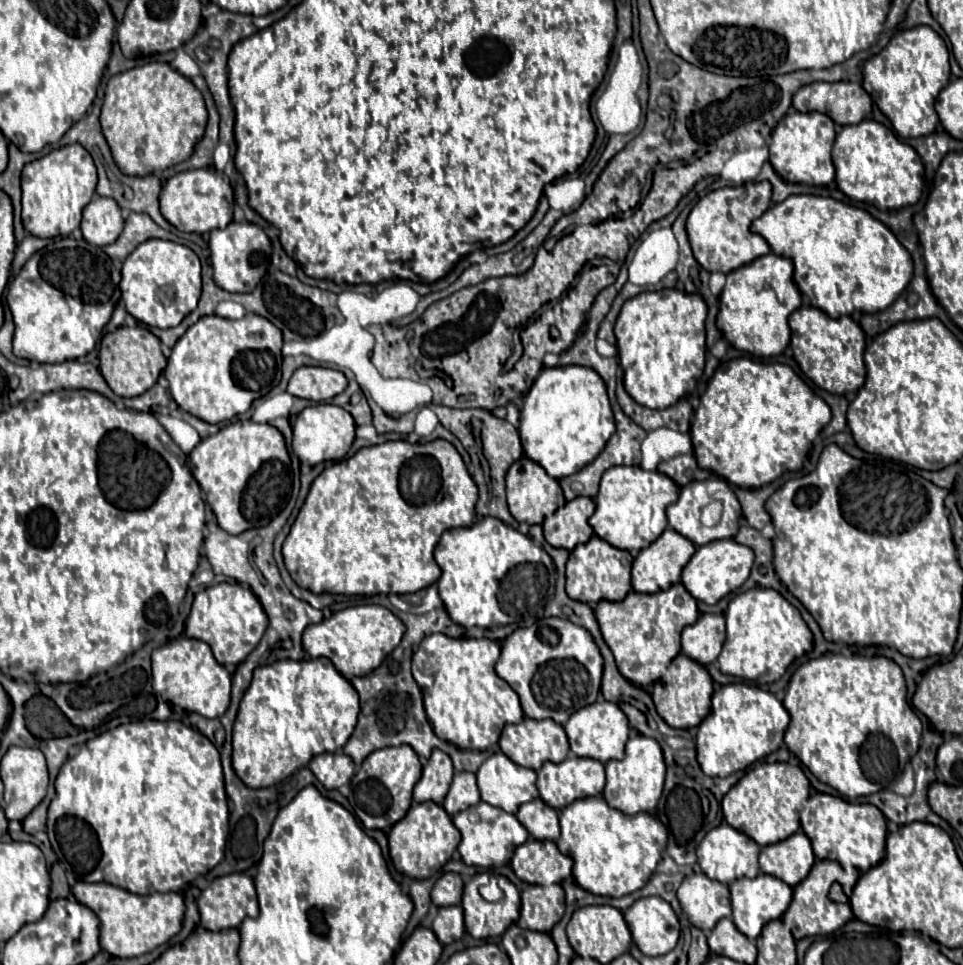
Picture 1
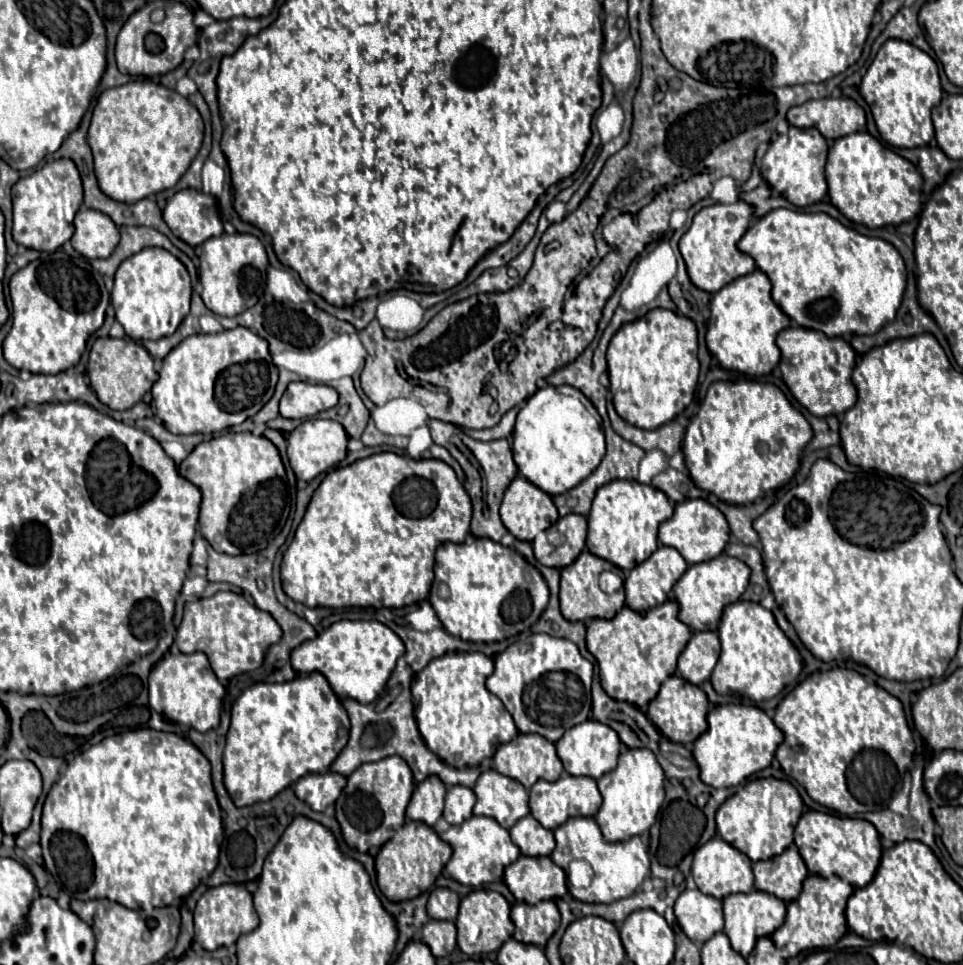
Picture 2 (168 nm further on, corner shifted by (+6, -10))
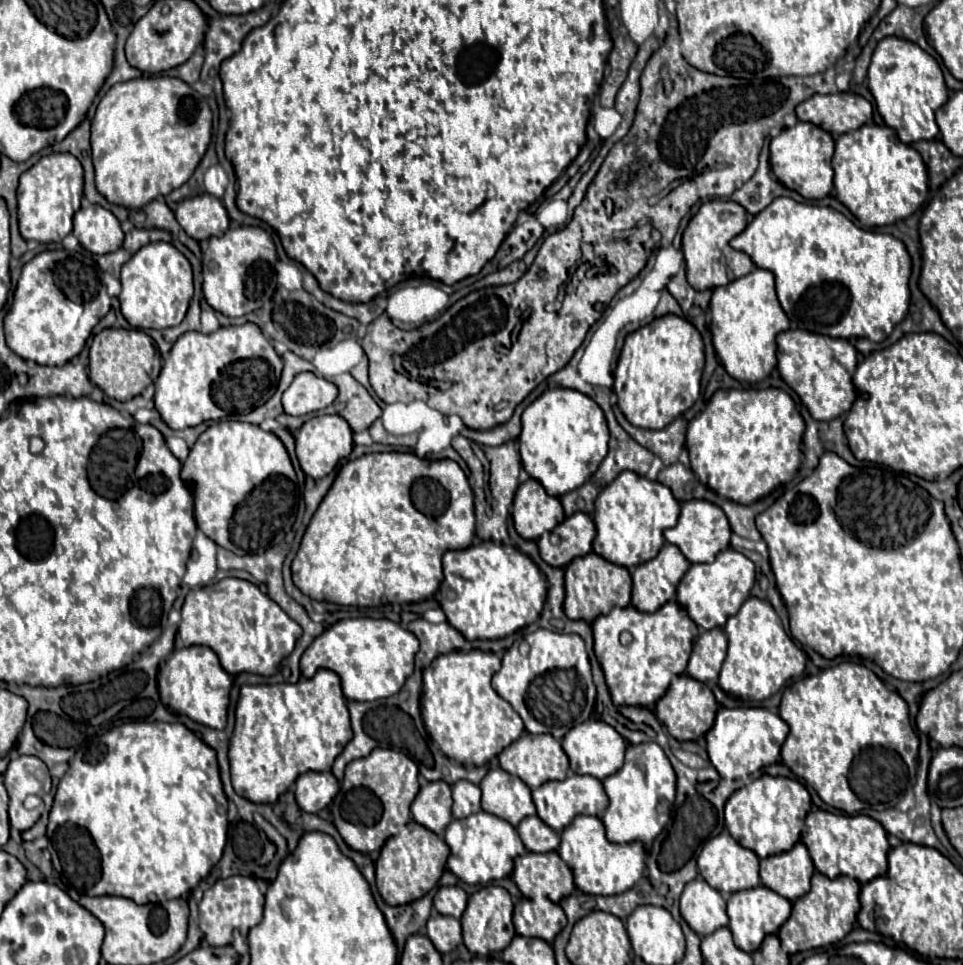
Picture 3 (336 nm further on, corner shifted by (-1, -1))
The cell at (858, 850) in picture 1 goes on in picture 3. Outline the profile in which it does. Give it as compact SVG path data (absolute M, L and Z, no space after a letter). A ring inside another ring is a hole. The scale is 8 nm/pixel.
M811 810L801 832L801 842L807 846L815 868L831 880L837 876L853 876L857 882L865 884L887 872L887 832L879 822L875 822L869 816L849 816Z

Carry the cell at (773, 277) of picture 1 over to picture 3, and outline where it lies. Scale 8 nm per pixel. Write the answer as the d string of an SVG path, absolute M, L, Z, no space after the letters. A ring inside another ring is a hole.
M755 268L747 276L715 288L711 296L711 336L715 352L727 374L739 382L761 382L777 366L777 334L789 328L789 320L775 294L775 278L769 270Z

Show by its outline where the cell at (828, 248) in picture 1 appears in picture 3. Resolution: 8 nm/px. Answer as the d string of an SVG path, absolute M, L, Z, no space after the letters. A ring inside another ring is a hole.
M775 198L739 236L731 240L731 246L745 252L757 268L775 274L777 296L793 330L799 328L829 338L867 338L871 342L883 342L907 316L911 302L911 258L903 242L891 234L857 228L833 208L799 204L791 198Z

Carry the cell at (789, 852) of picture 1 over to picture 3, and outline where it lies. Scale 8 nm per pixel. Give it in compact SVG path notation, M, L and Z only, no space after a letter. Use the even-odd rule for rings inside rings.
M797 842L789 852L763 858L759 868L761 884L781 894L789 902L795 902L809 892L813 872L815 866L801 842Z

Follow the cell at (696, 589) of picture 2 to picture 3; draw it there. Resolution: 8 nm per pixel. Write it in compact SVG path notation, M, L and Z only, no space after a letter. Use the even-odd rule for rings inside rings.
M727 548L717 554L709 564L691 564L683 580L677 586L677 604L687 612L687 616L703 630L715 626L723 628L727 618L733 616L739 606L749 598L749 592L755 582L755 566L741 552Z

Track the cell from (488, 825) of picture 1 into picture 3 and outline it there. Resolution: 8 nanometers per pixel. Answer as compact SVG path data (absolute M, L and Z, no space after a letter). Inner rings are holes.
M483 810L477 814L471 814L469 818L453 820L445 832L445 844L451 850L449 860L447 860L449 870L459 880L463 880L471 886L489 884L493 880L501 880L501 878L511 876L513 860L527 852L519 834L515 832L515 828L509 822L497 818L489 812L483 812Z

